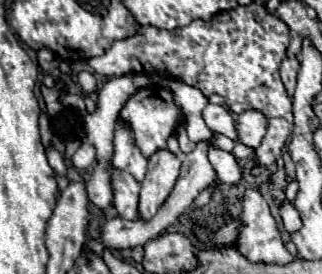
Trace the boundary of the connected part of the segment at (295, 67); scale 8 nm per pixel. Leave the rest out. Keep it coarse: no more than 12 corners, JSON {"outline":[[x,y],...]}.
{"outline":[[297,58],[281,62],[281,80],[289,98],[295,92],[299,62]]}

